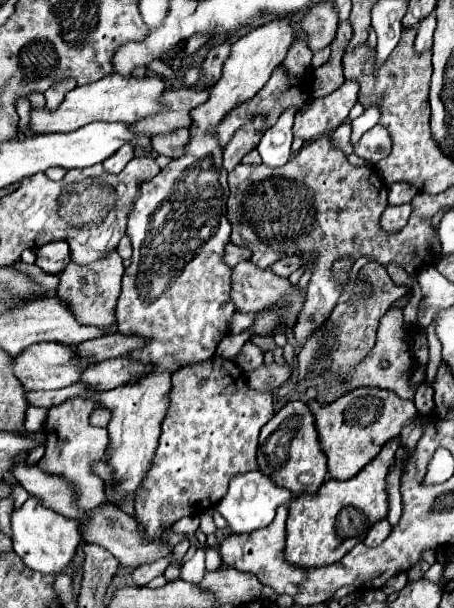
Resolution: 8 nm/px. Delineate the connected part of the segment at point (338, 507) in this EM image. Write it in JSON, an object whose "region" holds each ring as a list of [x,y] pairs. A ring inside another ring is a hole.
{"region":[[[395,437],[383,445],[381,453],[353,479],[335,481],[327,479],[317,493],[303,493],[289,505],[287,519],[287,547],[285,559],[299,567],[321,567],[339,561],[357,543],[361,543],[369,527],[387,517],[389,495],[387,495],[387,475],[389,467],[395,463],[395,451],[401,439]]]}

